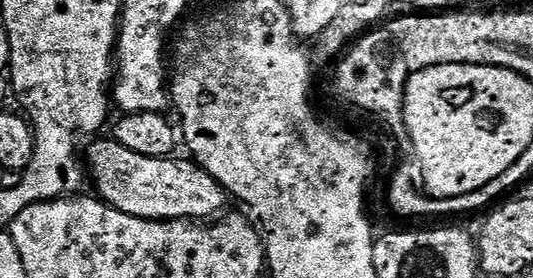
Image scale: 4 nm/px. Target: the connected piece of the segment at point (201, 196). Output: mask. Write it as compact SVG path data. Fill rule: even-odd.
M103 139L92 140L86 146L88 149L87 157L85 149L85 165L89 170L90 180L92 177L99 188L98 196L111 208L125 211L125 215L150 221L192 220L196 223L218 218L224 212L222 209L229 202L228 194L194 160L149 158L148 155L139 155L128 147L123 147L114 139L99 140Z

